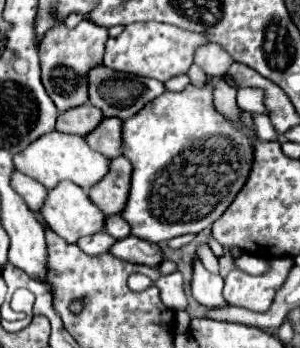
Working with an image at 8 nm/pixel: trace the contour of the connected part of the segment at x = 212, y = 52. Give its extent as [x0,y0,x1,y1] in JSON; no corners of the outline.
[194,44,232,74]

